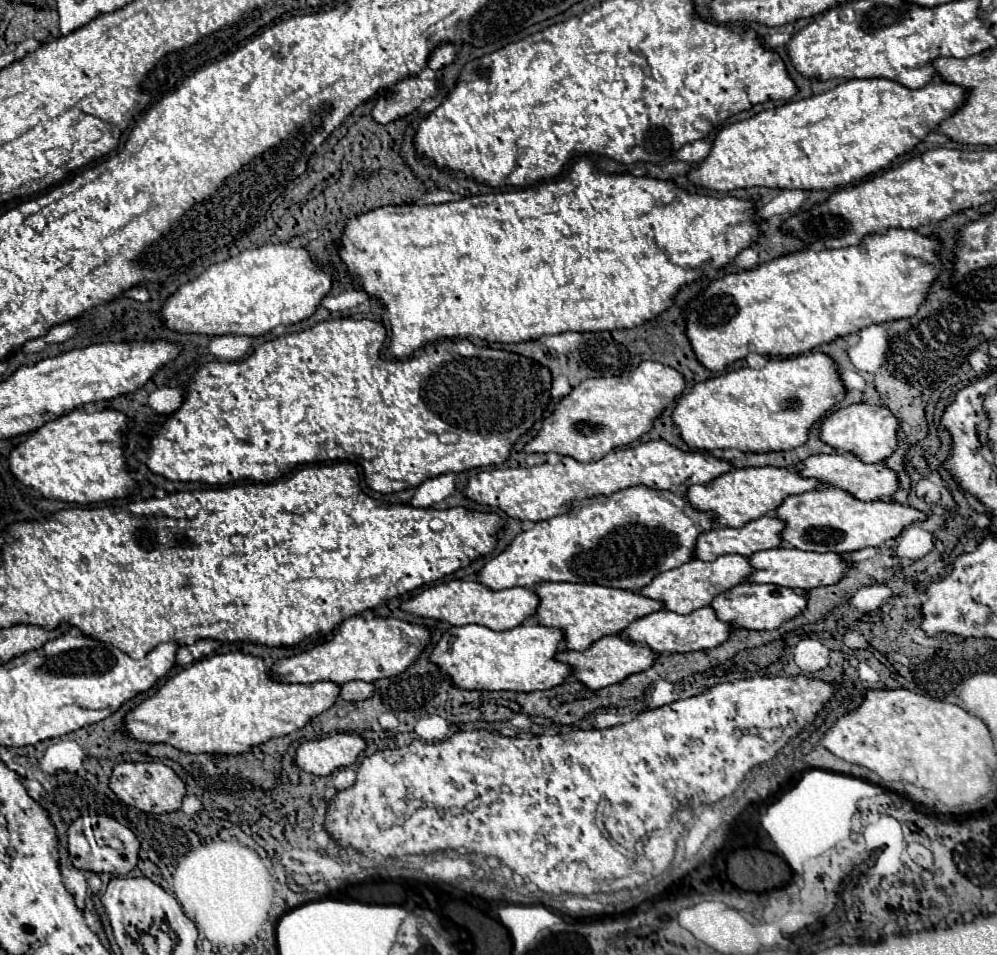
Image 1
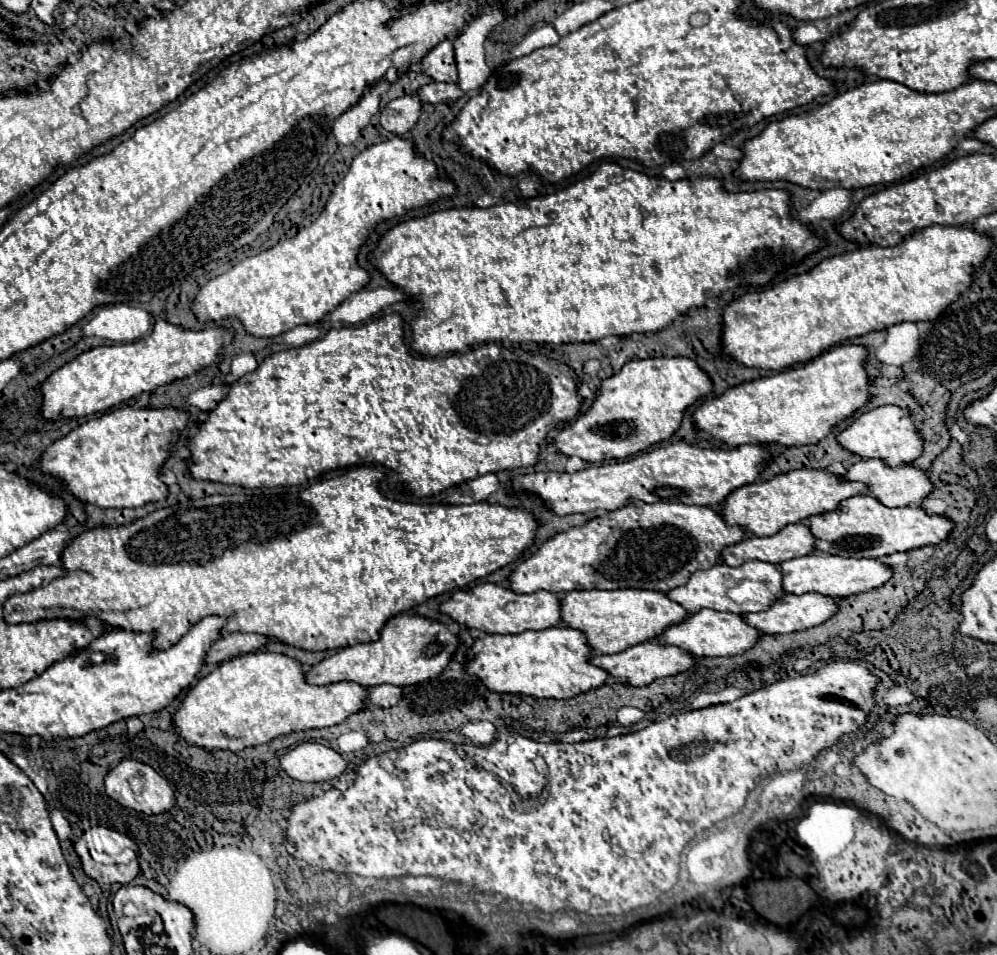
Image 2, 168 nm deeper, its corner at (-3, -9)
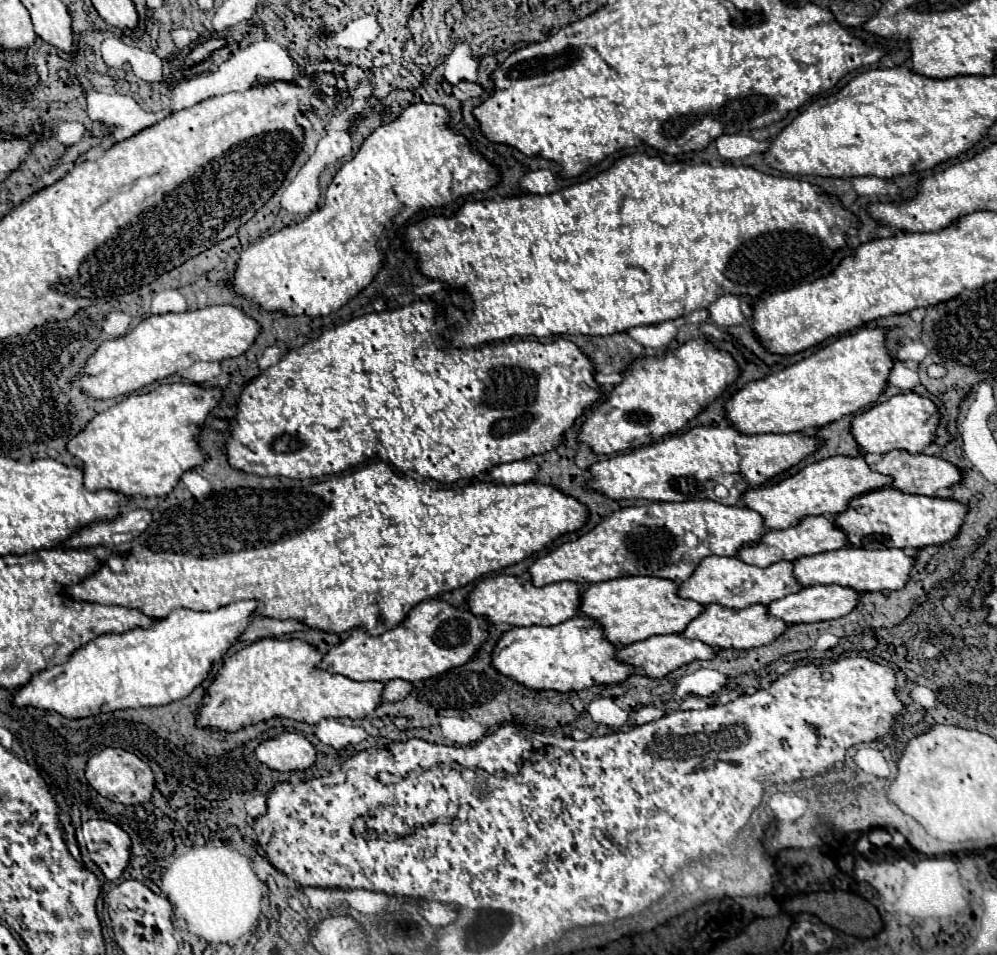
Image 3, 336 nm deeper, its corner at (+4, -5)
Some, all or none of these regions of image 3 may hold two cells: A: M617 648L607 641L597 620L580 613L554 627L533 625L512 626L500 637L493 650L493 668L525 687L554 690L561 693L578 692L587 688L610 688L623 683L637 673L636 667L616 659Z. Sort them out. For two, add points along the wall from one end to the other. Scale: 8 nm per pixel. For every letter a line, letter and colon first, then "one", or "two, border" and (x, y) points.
A: one

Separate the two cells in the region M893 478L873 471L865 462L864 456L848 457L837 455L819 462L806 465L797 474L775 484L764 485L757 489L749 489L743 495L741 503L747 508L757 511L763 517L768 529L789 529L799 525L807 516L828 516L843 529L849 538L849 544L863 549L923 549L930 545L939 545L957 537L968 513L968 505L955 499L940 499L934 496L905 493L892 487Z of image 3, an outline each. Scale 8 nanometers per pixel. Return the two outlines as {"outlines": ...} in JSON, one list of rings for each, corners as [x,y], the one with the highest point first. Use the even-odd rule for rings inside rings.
{"outlines":[[[[837,455],[806,465],[797,474],[775,484],[749,489],[741,503],[757,511],[763,517],[768,529],[789,529],[799,525],[807,516],[834,517],[846,511],[850,502],[863,493],[869,493],[890,486],[893,478],[873,471],[864,456],[848,457]]],[[[892,485],[856,496],[846,511],[834,516],[834,523],[843,529],[849,544],[863,549],[923,549],[957,537],[968,513],[968,505],[955,499],[905,493]]]]}

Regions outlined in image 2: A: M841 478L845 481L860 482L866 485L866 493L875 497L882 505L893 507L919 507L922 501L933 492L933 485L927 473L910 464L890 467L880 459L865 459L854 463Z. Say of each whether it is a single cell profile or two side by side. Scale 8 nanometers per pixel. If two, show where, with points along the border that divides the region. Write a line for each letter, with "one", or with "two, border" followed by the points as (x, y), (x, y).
A: one

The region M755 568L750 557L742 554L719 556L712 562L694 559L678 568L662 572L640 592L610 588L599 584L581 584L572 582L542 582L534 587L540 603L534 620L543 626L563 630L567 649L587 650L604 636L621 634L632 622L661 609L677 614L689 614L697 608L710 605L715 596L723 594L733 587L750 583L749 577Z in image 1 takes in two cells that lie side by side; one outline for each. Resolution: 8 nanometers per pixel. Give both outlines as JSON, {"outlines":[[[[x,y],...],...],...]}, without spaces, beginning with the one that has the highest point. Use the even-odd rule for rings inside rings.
{"outlines":[[[[728,554],[719,556],[712,562],[694,559],[678,568],[672,568],[662,572],[645,586],[640,593],[647,598],[661,600],[664,602],[664,609],[676,612],[677,614],[689,614],[697,608],[710,605],[715,596],[723,594],[733,587],[750,583],[749,577],[753,575],[755,568],[751,565],[750,557],[742,554]]],[[[542,582],[534,590],[540,599],[534,620],[543,626],[563,630],[567,649],[574,651],[587,650],[604,636],[621,634],[635,620],[665,607],[661,600],[647,598],[640,592],[599,584]]]]}

